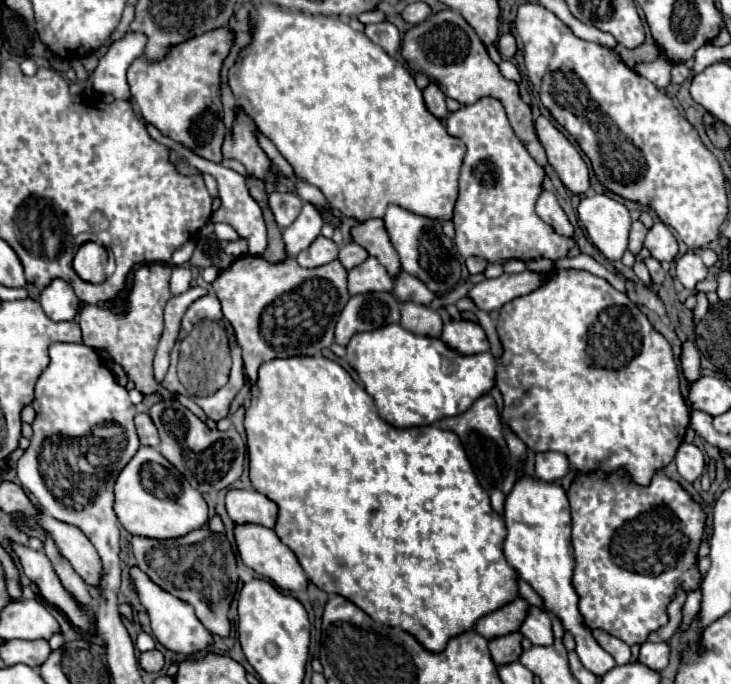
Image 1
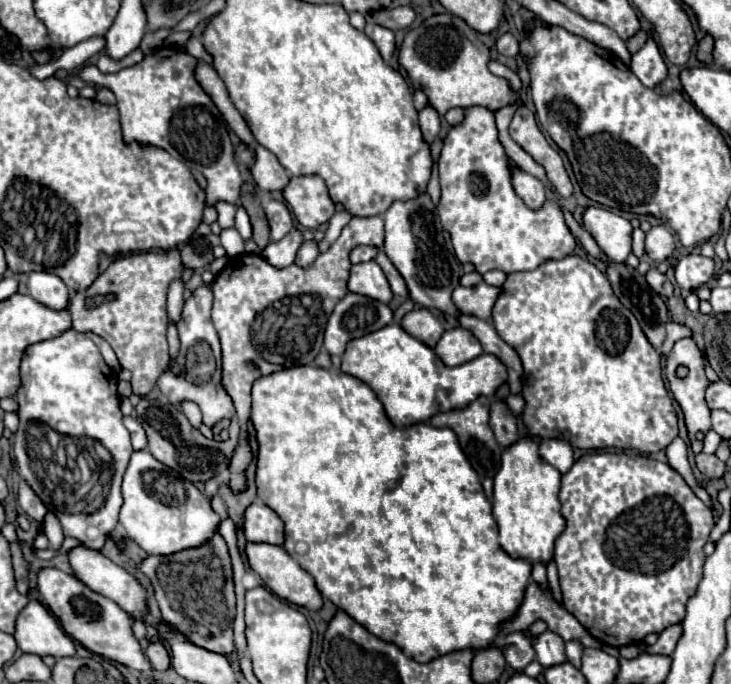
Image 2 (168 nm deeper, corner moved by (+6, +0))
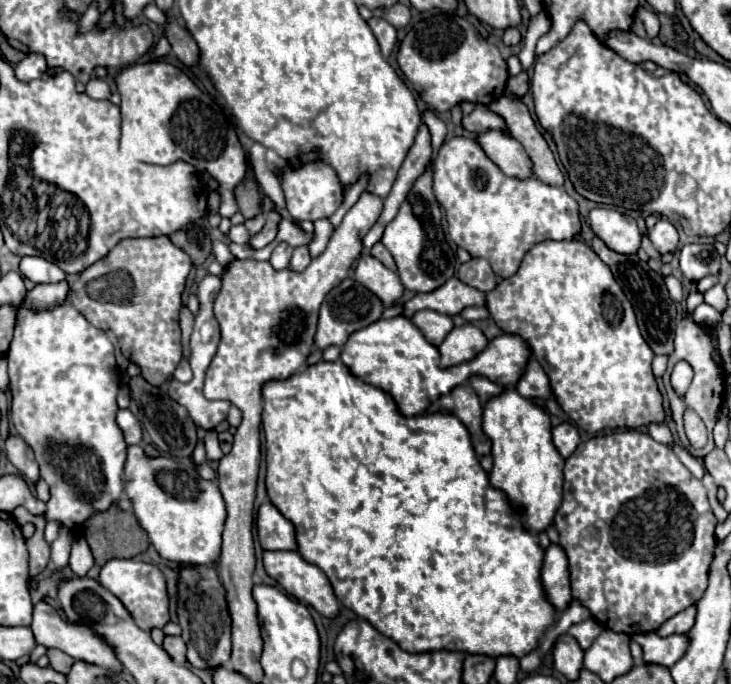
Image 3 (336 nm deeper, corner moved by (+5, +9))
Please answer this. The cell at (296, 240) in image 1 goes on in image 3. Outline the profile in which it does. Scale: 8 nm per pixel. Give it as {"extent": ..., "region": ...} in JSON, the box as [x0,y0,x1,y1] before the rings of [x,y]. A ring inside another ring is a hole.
{"extent":[270,242,294,270],"region":[[[280,242],[280,244],[274,248],[272,256],[270,256],[272,268],[274,268],[274,270],[284,270],[284,268],[288,268],[290,258],[292,258],[292,250],[294,250],[292,246],[288,246],[286,242]]]}

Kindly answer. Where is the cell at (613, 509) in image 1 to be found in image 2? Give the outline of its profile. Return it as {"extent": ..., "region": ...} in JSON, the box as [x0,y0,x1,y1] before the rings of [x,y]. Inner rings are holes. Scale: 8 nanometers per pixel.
{"extent":[555,453,715,647],"region":[[[595,453],[583,455],[563,475],[559,499],[567,527],[555,543],[555,565],[559,569],[565,609],[593,637],[613,647],[637,645],[645,635],[661,633],[669,625],[681,623],[685,603],[701,581],[705,563],[703,545],[715,523],[711,509],[693,493],[685,479],[673,467],[653,457]]]}

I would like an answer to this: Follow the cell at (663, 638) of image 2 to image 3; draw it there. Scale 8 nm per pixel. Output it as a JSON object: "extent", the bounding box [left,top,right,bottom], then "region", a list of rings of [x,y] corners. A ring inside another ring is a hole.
{"extent":[656,604,696,636],"region":[[[696,604],[688,606],[686,610],[682,610],[680,614],[672,616],[668,622],[664,622],[664,626],[660,626],[660,630],[656,634],[660,636],[670,636],[670,634],[686,634],[696,620]]]}

